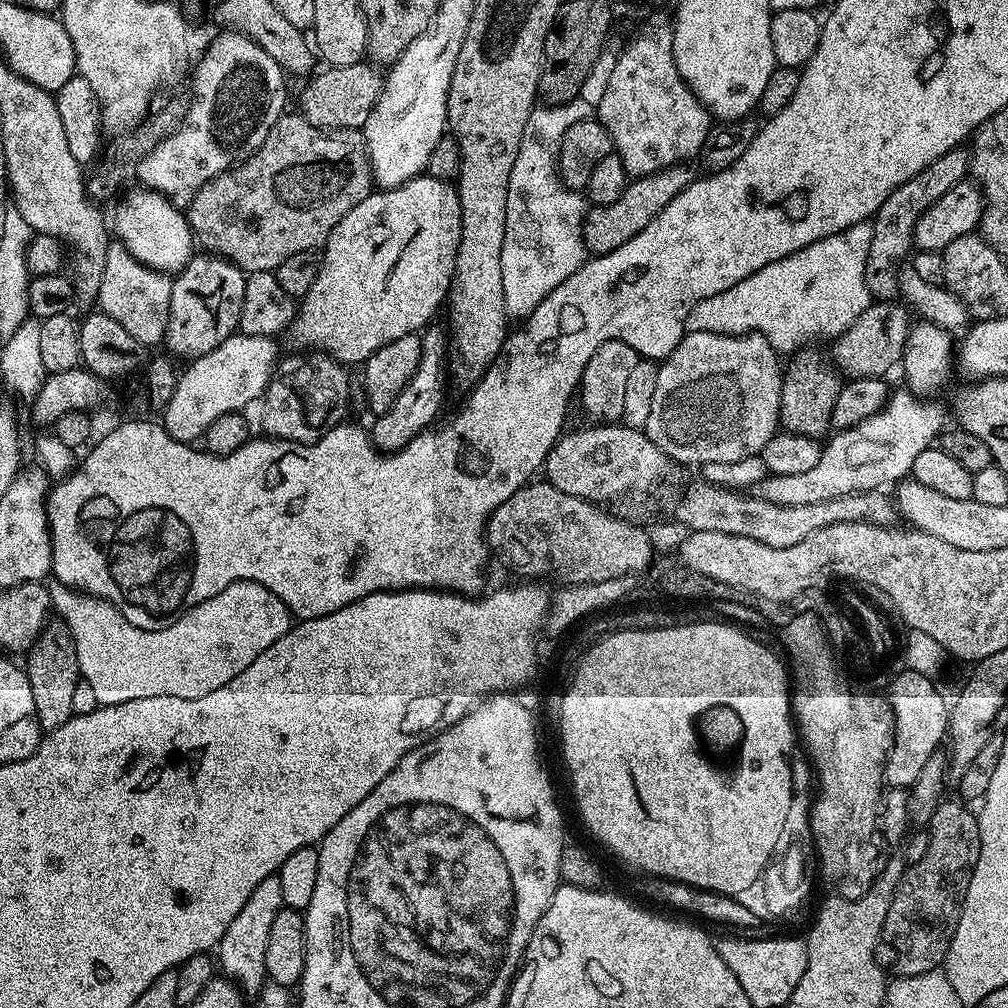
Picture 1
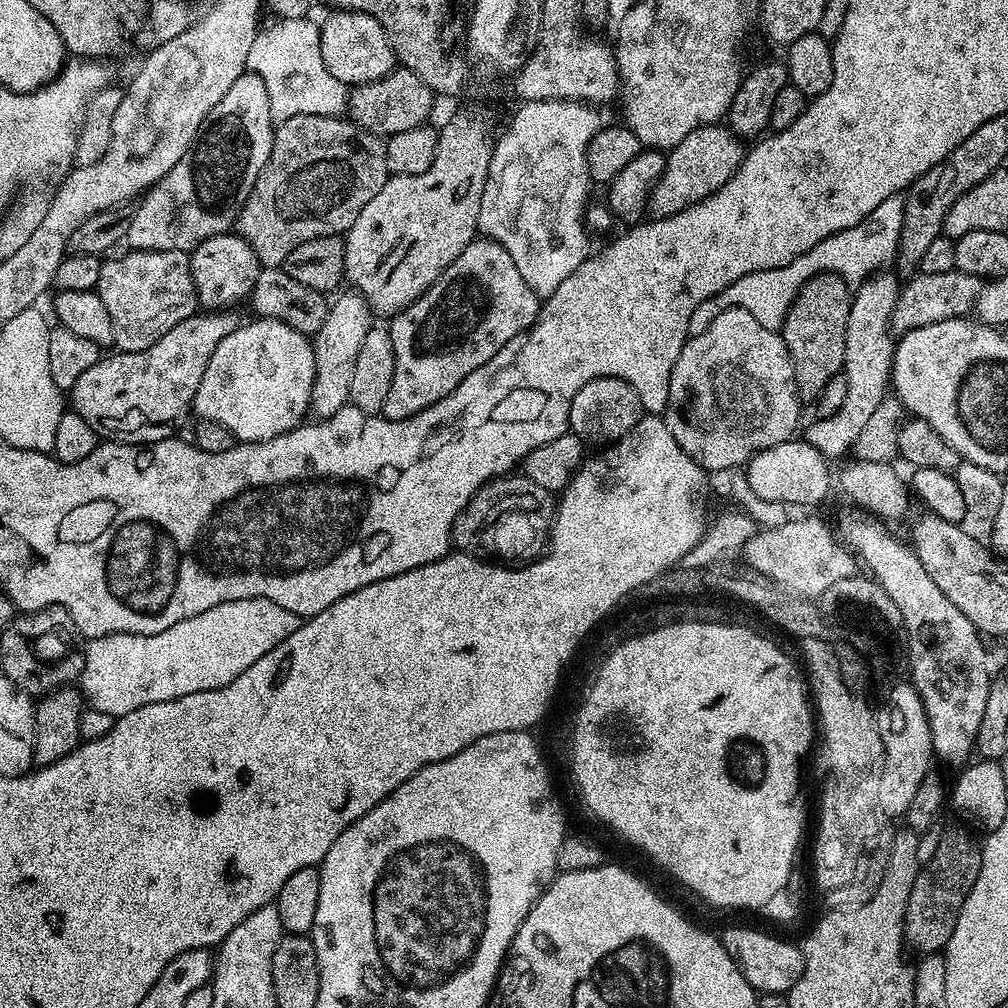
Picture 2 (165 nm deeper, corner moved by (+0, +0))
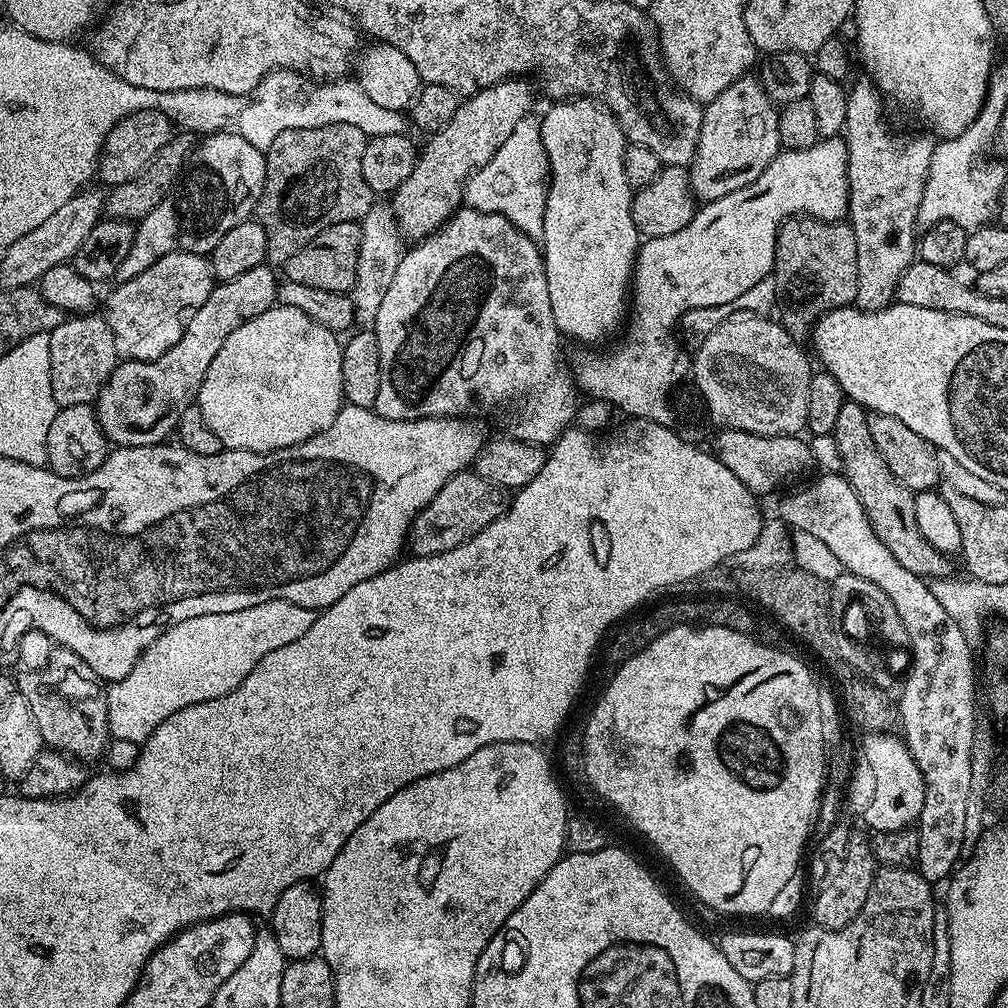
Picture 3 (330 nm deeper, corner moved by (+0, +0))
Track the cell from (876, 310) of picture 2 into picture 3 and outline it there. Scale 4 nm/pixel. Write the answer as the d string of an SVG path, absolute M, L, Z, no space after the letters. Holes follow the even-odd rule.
M863 78L853 88L847 89L848 105L843 135L848 146L848 214L847 223L852 225L858 242L858 294L855 307L865 312L877 312L896 300L898 278L918 256L918 229L916 215L922 202L922 190L930 174L930 158L934 140L931 135L899 136L888 129L884 121L882 93L871 79Z

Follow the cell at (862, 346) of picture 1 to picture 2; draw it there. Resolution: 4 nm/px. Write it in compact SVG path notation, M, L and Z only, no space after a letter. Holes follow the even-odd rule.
M959 270L946 274L920 272L913 275L901 287L898 302L894 304L891 331L903 334L910 330L918 330L922 326L934 326L934 322L946 322L967 317L973 311L985 285L985 281L981 277Z

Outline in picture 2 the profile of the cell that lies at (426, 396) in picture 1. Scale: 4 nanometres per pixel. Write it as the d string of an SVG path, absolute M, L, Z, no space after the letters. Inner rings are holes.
M472 240L416 301L391 317L387 329L394 342L394 382L382 415L405 420L446 398L466 374L490 362L510 338L527 332L541 303L498 241Z

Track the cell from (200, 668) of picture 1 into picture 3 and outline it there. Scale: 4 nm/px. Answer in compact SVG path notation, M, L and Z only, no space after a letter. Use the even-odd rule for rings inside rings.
M271 600L258 602L258 606L246 606L246 610L230 610L230 614L202 614L173 624L140 653L134 670L130 670L126 678L107 685L109 733L118 740L143 744L170 714L230 694L266 654L302 638L302 634L314 626L317 615L315 608Z

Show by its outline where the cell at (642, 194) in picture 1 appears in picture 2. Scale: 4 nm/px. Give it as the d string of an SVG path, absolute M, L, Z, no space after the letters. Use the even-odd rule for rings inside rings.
M707 124L686 134L686 138L682 138L682 142L678 142L678 146L667 153L660 181L648 197L647 211L656 218L673 216L726 186L726 182L730 182L730 178L744 161L746 148L740 144L743 144L741 137L720 124Z

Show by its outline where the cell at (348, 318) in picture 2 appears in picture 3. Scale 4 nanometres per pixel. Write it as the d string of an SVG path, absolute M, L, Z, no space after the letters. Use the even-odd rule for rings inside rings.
M373 203L372 209L359 221L359 226L362 230L362 250L358 250L358 270L350 295L356 311L356 324L368 326L376 319L378 309L382 306L382 297L394 279L400 257L406 251L406 244L401 237L395 215L387 203Z

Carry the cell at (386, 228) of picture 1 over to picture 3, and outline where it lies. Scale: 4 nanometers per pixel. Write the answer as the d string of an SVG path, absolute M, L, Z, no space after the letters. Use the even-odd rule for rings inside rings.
M513 78L473 92L461 99L454 118L450 118L442 130L425 139L428 141L419 149L410 178L390 196L390 207L405 241L419 242L433 236L458 211L464 198L464 186L473 172L498 154L498 146L514 134L514 126L533 111L531 87L527 79Z

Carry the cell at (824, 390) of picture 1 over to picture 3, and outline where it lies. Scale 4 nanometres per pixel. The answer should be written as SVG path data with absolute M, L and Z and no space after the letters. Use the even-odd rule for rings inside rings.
M793 216L781 224L776 235L774 279L776 298L782 305L796 304L782 317L793 338L807 337L825 312L855 305L858 294L858 242L852 225L839 220L813 220Z

